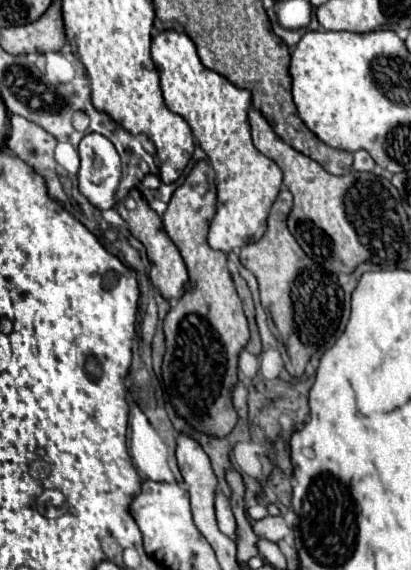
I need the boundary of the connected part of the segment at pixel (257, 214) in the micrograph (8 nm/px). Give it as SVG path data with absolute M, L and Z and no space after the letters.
M158 33L152 39L152 59L160 75L166 107L186 119L192 135L208 155L208 163L216 171L214 183L218 189L218 211L210 223L208 243L212 249L224 253L238 251L264 235L268 211L282 185L282 171L278 165L252 145L248 125L248 109L252 103L250 93L206 69L186 33Z

